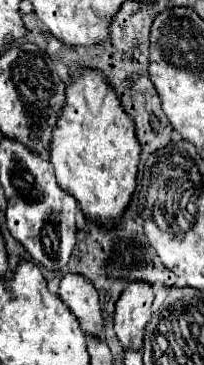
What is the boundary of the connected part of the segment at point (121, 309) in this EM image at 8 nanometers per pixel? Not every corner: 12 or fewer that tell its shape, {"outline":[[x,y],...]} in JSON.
{"outline":[[133,279],[113,313],[123,347],[141,349],[153,285]]}

